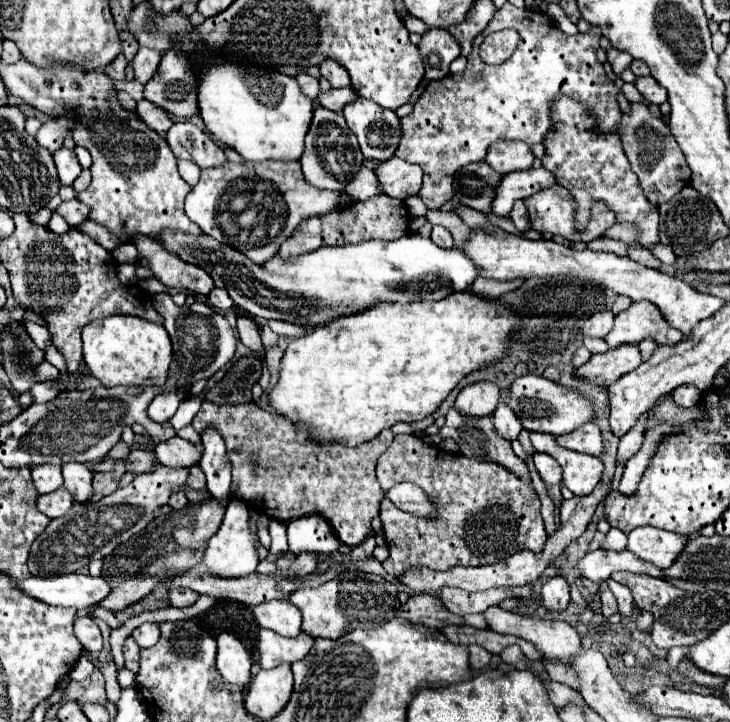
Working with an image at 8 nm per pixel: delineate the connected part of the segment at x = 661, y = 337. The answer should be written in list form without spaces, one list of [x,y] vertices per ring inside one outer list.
[[[639,300],[639,302],[631,302],[631,306],[619,314],[615,314],[615,324],[611,328],[611,332],[605,336],[605,342],[609,344],[609,348],[615,348],[619,344],[637,344],[643,338],[655,338],[657,344],[679,344],[679,340],[683,340],[681,332],[675,332],[675,328],[671,328],[663,316],[659,316],[659,310],[647,302],[647,300]]]

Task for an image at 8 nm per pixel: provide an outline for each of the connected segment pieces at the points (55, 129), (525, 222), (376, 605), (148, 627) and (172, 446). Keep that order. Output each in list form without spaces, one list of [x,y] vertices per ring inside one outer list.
[[[49,120],[47,124],[43,124],[35,136],[37,144],[45,150],[49,150],[51,154],[57,152],[63,146],[63,140],[67,136],[67,124],[63,124],[63,120]]]
[[[517,200],[515,202],[515,206],[513,206],[513,212],[511,212],[511,220],[513,220],[513,224],[521,230],[521,232],[525,232],[525,230],[529,230],[529,216],[527,216],[527,210],[525,210],[525,204],[523,204],[523,200]]]
[[[345,570],[337,574],[333,580],[319,584],[315,588],[301,588],[289,596],[291,604],[295,604],[303,614],[303,632],[311,634],[313,638],[331,638],[337,640],[339,636],[355,630],[355,628],[373,628],[393,620],[399,612],[399,598],[397,586],[385,580],[379,574],[361,574],[355,570]]]
[[[145,622],[139,628],[135,628],[131,636],[137,640],[139,646],[149,648],[149,646],[157,644],[157,640],[159,640],[159,626],[157,624],[151,624],[151,622]]]
[[[173,436],[169,440],[163,440],[155,444],[155,456],[161,464],[171,466],[171,468],[189,468],[199,462],[201,456],[201,446],[193,446],[191,442]]]

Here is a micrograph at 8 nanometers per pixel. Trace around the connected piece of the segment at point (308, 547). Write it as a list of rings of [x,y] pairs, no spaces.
[[[321,516],[291,520],[291,524],[287,524],[287,538],[289,550],[293,554],[301,552],[333,554],[341,546],[339,540],[335,540],[335,532],[327,528],[327,520],[323,520]]]

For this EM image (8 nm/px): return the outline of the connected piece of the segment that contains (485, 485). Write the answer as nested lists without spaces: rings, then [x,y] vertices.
[[[399,434],[379,456],[377,480],[387,492],[399,482],[411,482],[425,490],[435,504],[437,516],[421,518],[399,510],[389,498],[381,502],[383,534],[389,558],[383,562],[387,574],[399,578],[411,568],[447,570],[451,566],[495,564],[511,552],[529,548],[539,552],[547,540],[541,518],[541,502],[531,484],[495,462],[481,462],[461,454],[445,452],[425,444],[419,436]]]

